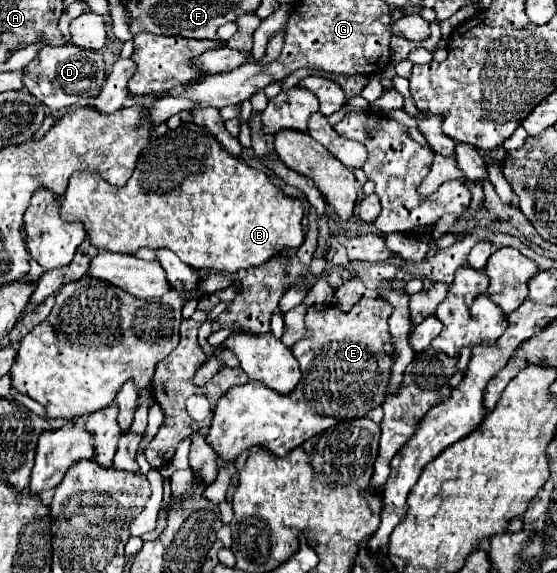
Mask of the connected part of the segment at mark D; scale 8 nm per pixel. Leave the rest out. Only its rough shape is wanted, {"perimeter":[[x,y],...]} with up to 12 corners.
{"perimeter":[[41,48],[25,88],[51,110],[93,106],[99,52]]}

